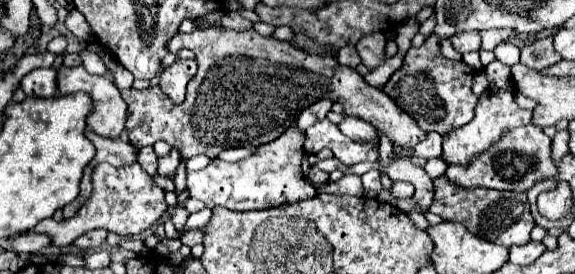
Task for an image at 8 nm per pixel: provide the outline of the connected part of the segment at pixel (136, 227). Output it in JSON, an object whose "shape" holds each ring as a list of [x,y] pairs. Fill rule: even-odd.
{"shape":[[[98,165],[92,175],[92,197],[82,205],[82,209],[70,217],[64,219],[62,223],[56,223],[54,219],[42,221],[42,225],[36,225],[30,231],[24,231],[22,235],[30,233],[44,233],[50,237],[52,247],[68,247],[76,237],[84,235],[90,229],[104,227],[108,231],[114,231],[118,235],[136,235],[148,227],[152,227],[158,217],[166,211],[166,201],[164,201],[164,191],[152,183],[152,177],[138,165],[128,165],[128,167],[112,167],[112,165]]]}

